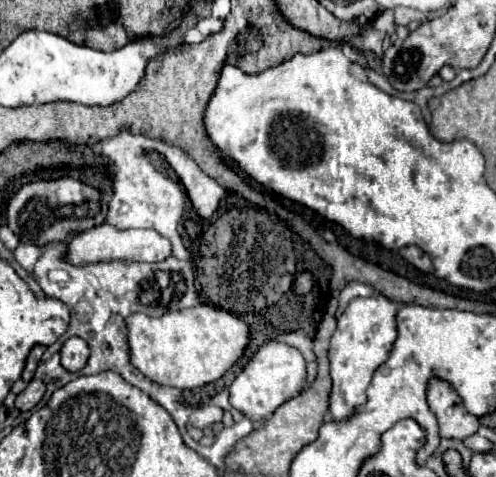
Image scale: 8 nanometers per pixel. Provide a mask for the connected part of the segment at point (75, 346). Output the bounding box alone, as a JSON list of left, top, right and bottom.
[60,337,90,373]

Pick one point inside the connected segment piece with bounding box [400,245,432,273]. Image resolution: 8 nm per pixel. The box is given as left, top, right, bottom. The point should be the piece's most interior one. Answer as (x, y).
(414, 256)

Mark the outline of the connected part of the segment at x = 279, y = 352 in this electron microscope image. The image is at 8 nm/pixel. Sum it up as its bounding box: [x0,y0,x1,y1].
[230,341,306,421]

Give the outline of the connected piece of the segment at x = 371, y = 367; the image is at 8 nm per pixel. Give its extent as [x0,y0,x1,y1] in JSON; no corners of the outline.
[328,295,396,421]

